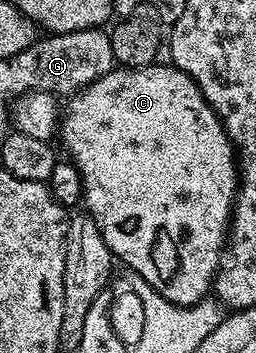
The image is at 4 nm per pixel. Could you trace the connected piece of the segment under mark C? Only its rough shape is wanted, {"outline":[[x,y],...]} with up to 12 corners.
{"outline":[[175,65],[113,67],[58,141],[113,258],[209,296],[238,158]]}

